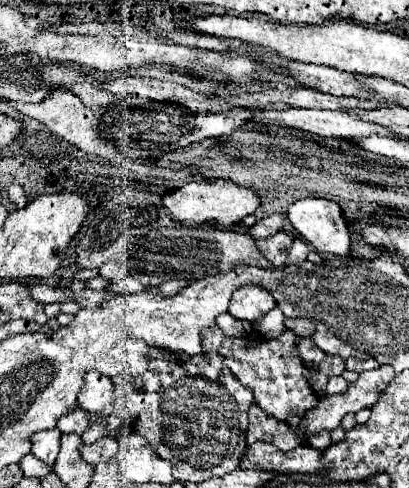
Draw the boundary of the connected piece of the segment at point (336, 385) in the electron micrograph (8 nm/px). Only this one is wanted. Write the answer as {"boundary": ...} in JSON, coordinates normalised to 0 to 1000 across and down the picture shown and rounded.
{"boundary":[[[814,770],[814,775],[804,775],[804,783],[800,783],[800,807],[804,811],[814,811],[814,807],[839,807],[839,799],[848,799],[848,783],[834,775],[834,770]]]}

